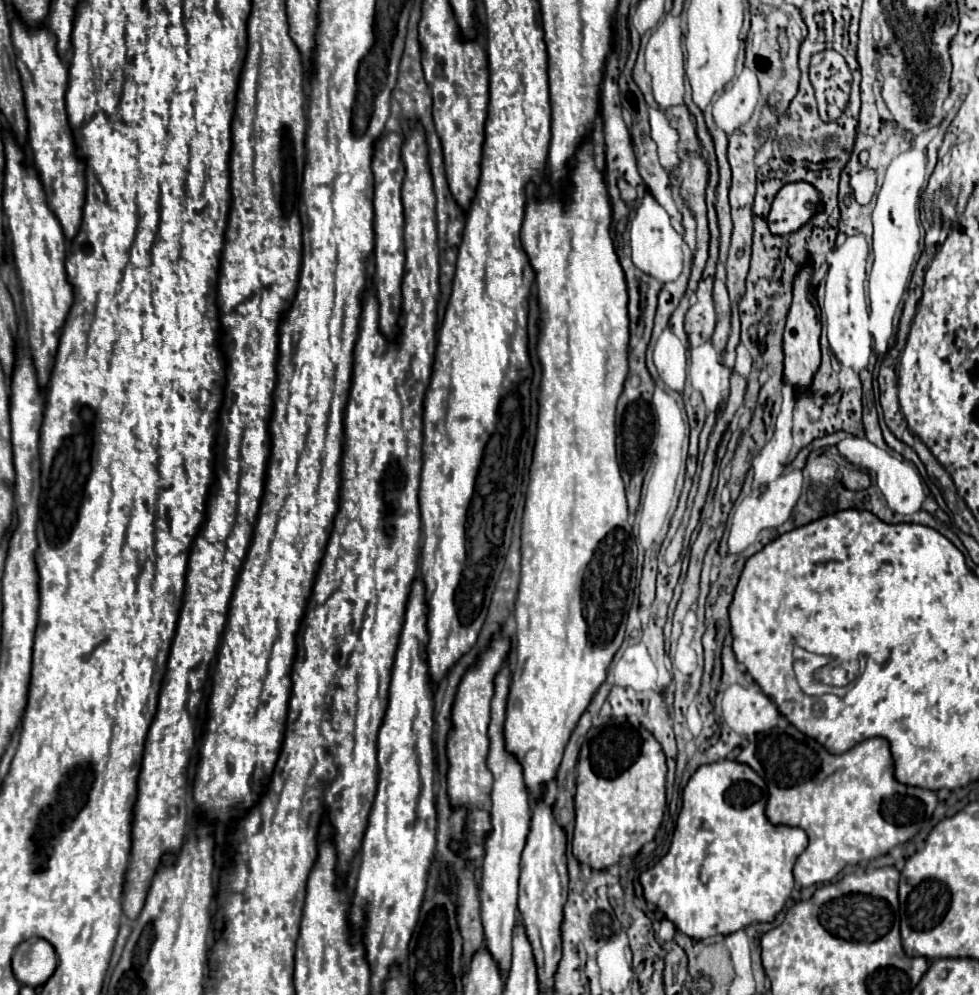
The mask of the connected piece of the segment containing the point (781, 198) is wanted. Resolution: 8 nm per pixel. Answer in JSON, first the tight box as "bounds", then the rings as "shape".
{"bounds":[768,182,820,234],"shape":[[[792,182],[780,188],[772,202],[768,226],[772,234],[790,234],[804,226],[820,210],[820,194],[808,182]]]}

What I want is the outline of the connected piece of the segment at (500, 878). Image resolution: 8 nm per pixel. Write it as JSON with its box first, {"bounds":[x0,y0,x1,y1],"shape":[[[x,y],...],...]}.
{"bounds":[482,666,530,978],"shape":[[[504,666],[496,676],[496,692],[492,698],[492,722],[490,722],[490,754],[488,768],[494,774],[492,786],[492,834],[486,840],[486,856],[482,862],[482,926],[484,926],[484,942],[494,962],[498,964],[502,978],[508,976],[510,958],[512,958],[512,936],[516,928],[518,914],[518,876],[520,876],[520,856],[526,846],[526,838],[530,832],[530,802],[522,778],[522,768],[518,760],[506,752],[504,748],[504,712],[506,712],[506,696],[508,696],[508,666]]]}

